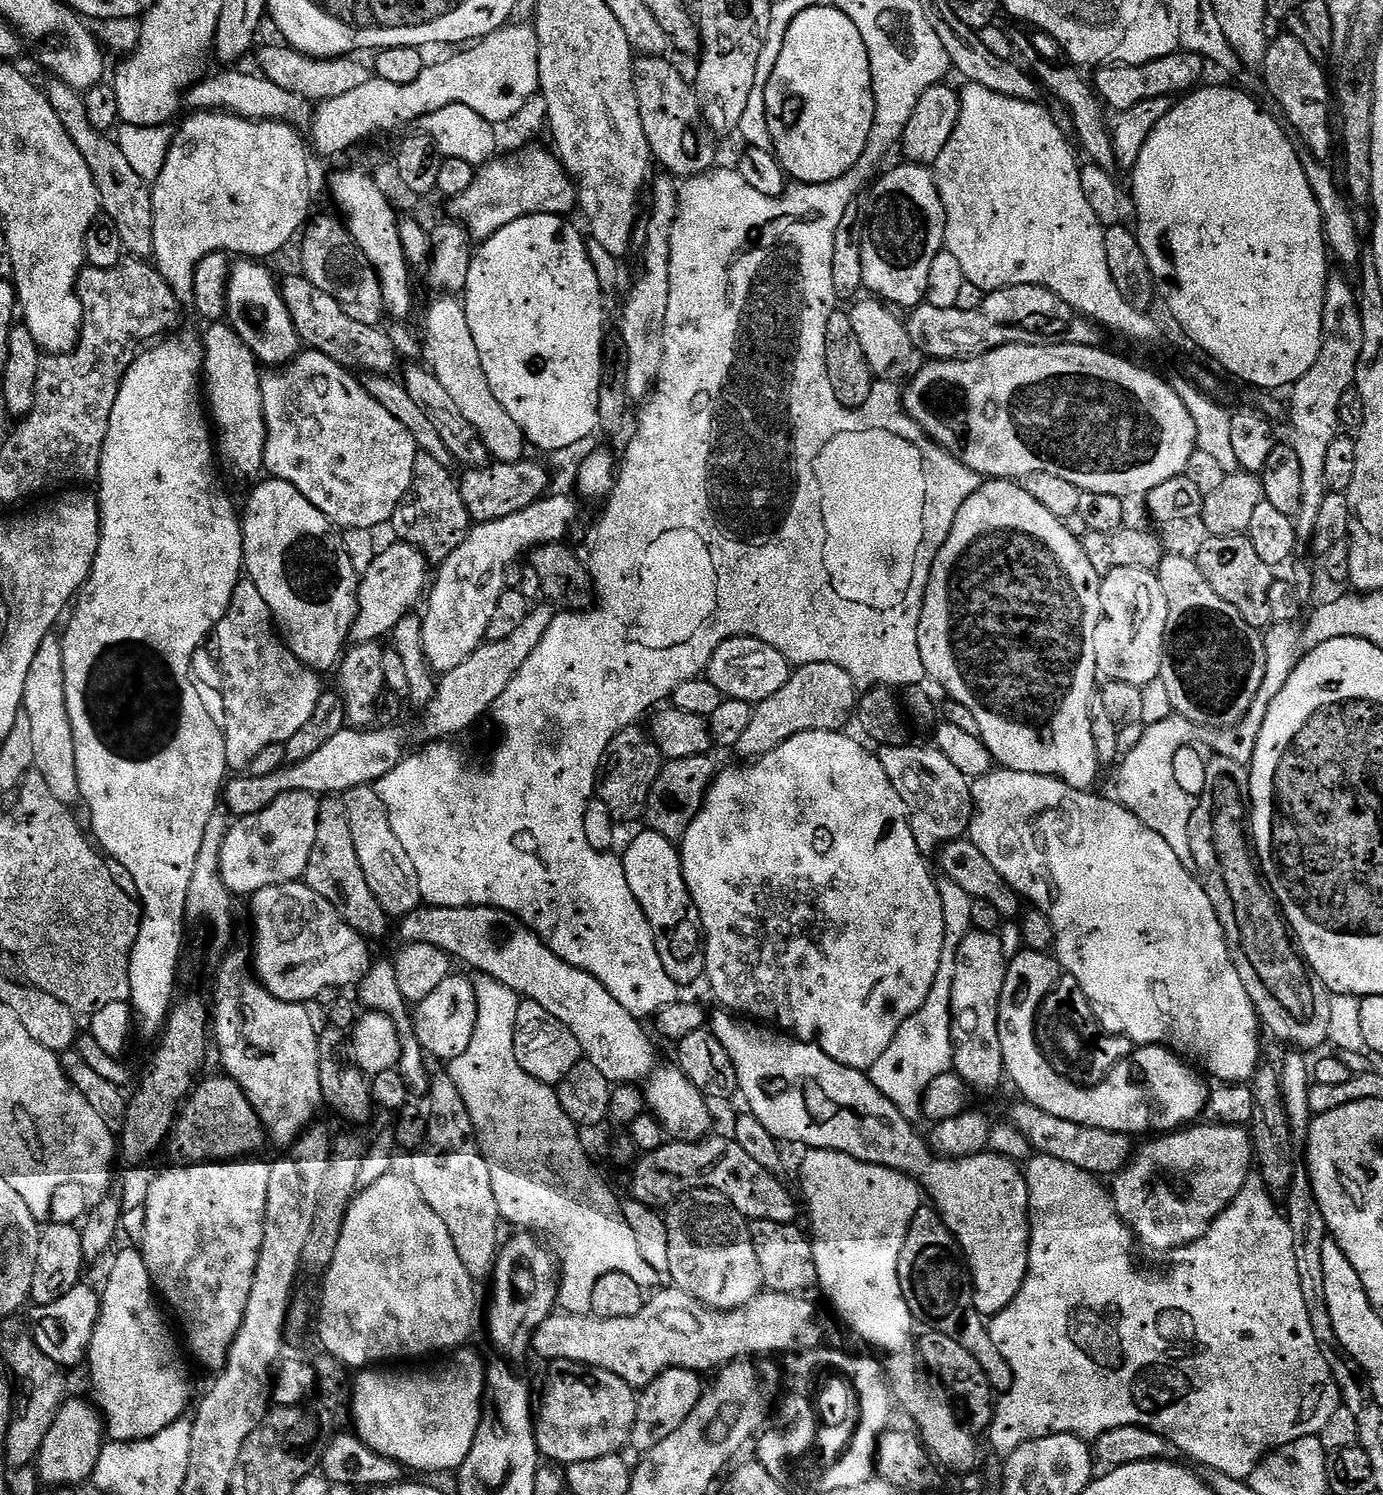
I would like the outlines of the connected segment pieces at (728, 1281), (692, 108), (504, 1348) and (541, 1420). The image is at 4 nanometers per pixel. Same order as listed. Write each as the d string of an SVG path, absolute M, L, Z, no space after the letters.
M712 1188L690 1190L668 1205L666 1215L666 1234L670 1238L670 1270L668 1276L671 1283L681 1288L686 1294L702 1302L705 1308L715 1308L729 1312L735 1308L746 1306L762 1290L758 1258L754 1254L754 1242L749 1221L722 1194Z
M640 56L633 63L634 90L638 98L638 114L642 118L642 130L646 130L646 142L652 151L653 161L661 164L665 173L677 178L689 176L703 176L705 172L713 171L717 167L716 143L717 137L708 129L704 121L704 111L700 108L700 97L695 87L668 61L664 56Z
M520 1230L513 1240L505 1239L502 1247L496 1253L496 1267L492 1269L490 1285L492 1284L492 1301L488 1304L488 1336L492 1344L501 1352L505 1361L519 1366L527 1356L530 1356L532 1336L546 1322L549 1316L557 1311L560 1299L560 1265L557 1257L546 1249L540 1248L541 1241L533 1233Z
M553 1360L549 1368L552 1369L544 1380L544 1397L538 1400L538 1411L534 1416L536 1448L541 1457L553 1465L567 1466L617 1455L621 1451L620 1447L627 1445L632 1439L632 1427L636 1421L637 1389L622 1382L618 1374L610 1374L601 1368L591 1368L589 1364Z

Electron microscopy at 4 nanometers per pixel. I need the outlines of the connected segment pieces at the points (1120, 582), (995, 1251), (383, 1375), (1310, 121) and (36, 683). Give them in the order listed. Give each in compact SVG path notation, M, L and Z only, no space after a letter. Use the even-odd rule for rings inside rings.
M1115 568L1103 573L1100 581L1102 614L1098 630L1094 630L1094 658L1097 673L1105 681L1130 682L1130 686L1144 688L1150 682L1160 679L1160 667L1164 654L1164 635L1166 634L1166 594L1162 594L1160 577L1156 572L1146 570L1126 570Z
M716 1010L710 1016L710 1031L730 1054L734 1070L740 1083L738 1092L748 1103L747 1111L752 1114L779 1142L789 1140L792 1144L805 1144L805 1149L821 1148L831 1152L841 1152L855 1160L861 1160L874 1166L889 1168L910 1176L926 1193L934 1205L952 1237L960 1243L964 1258L968 1262L968 1271L972 1274L972 1293L974 1306L985 1318L996 1316L1022 1290L1022 1282L1028 1273L1028 1183L1021 1165L998 1153L989 1150L966 1158L945 1160L933 1153L929 1141L916 1133L917 1125L908 1120L874 1086L867 1071L842 1066L834 1062L818 1046L807 1044L779 1030L761 1026L748 1018L737 1018L731 1011Z
M468 1346L459 1349L445 1368L436 1368L433 1372L357 1371L350 1384L350 1420L356 1423L354 1431L362 1443L382 1454L382 1458L390 1458L408 1470L459 1470L462 1462L466 1462L466 1454L470 1454L470 1446L474 1446L474 1434L478 1434L480 1415L484 1409L486 1360L470 1349Z
M1283 34L1269 43L1262 65L1262 79L1267 95L1274 97L1282 106L1284 120L1298 130L1310 154L1320 161L1334 152L1334 120L1330 115L1330 80L1324 77L1321 61L1310 58L1302 41L1290 34ZM1329 96L1329 104L1328 104ZM1328 112L1329 116L1328 117ZM1333 140L1333 144L1332 144Z
M53 634L42 640L26 676L23 700L23 709L30 715L32 725L35 771L42 774L46 786L53 791L54 798L69 806L78 804L81 799L77 754L74 753L73 727L70 726L69 714L65 706L64 647L57 635Z

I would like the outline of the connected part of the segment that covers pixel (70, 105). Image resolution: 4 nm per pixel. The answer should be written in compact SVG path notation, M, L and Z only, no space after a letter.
M55 78L48 81L46 91L50 106L54 106L54 114L58 114L62 126L66 126L70 138L74 138L74 144L86 158L86 166L90 166L90 174L94 174L94 184L98 186L103 215L118 230L125 253L132 258L151 257L155 250L154 206L149 181L138 178L126 154L122 154L119 143L111 135L96 132L94 126L90 126L90 118L86 118L86 102L79 91Z

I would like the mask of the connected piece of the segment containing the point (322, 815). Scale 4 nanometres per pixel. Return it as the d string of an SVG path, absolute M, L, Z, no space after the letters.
M343 799L320 800L318 834L314 838L314 850L310 854L310 862L302 880L310 890L329 900L340 917L361 936L375 941L374 939L380 940L387 934L390 917L382 910L378 898L374 898L366 883L366 874L362 874L358 854L354 851L354 837L350 834L350 817L346 814Z

